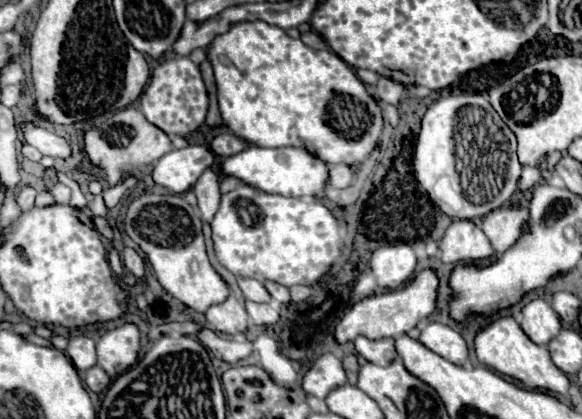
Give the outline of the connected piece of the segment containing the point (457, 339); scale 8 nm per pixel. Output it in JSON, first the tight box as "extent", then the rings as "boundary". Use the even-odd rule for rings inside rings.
{"extent":[420,322,468,366],"boundary":[[[426,322],[420,328],[422,328],[420,342],[428,346],[432,352],[440,354],[442,358],[458,366],[464,366],[468,362],[468,346],[456,330],[440,322]]]}

